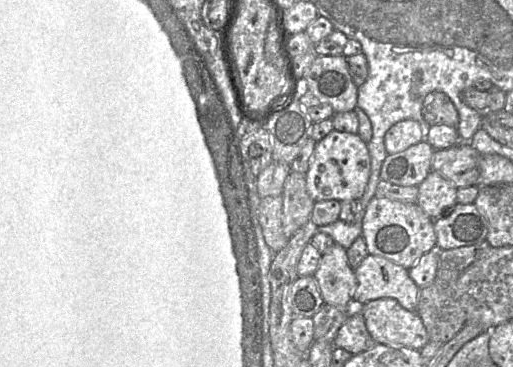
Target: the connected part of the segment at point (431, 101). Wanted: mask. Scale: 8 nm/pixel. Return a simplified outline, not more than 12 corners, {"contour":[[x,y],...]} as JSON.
{"contour":[[428,93],[422,116],[429,125],[457,128],[459,116],[447,95]]}

